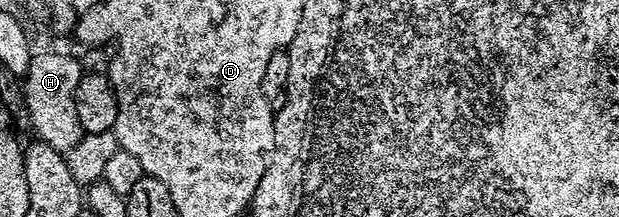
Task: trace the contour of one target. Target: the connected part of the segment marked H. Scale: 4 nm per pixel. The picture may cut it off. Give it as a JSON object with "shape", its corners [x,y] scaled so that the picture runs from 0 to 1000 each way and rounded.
{"shape":[[[58,244],[53,249],[36,382],[44,498],[48,502],[52,604],[66,654],[99,705],[108,705],[136,618],[120,479],[120,429],[131,382],[134,341],[124,258],[116,263],[103,244]]]}

